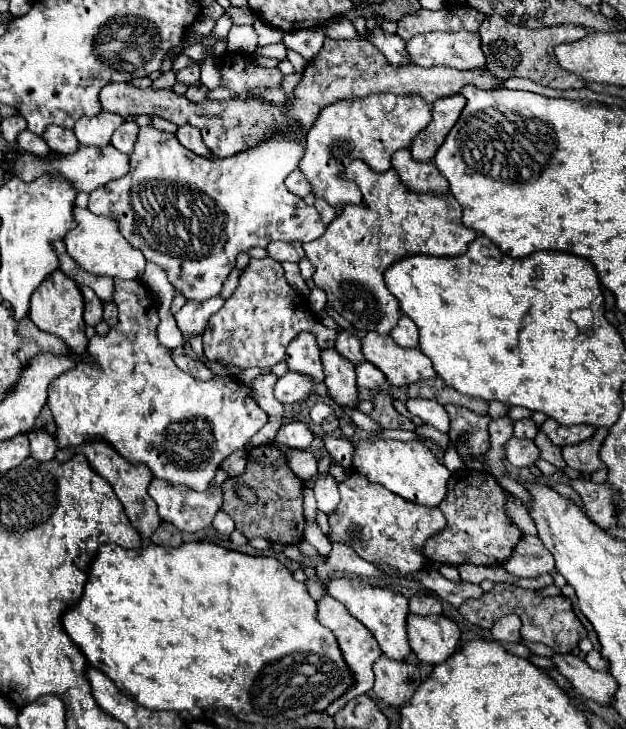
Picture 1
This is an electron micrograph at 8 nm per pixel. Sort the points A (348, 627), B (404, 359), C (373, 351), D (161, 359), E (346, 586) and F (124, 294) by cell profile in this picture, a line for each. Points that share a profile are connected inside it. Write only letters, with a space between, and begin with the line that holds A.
A
B C
D F
E

